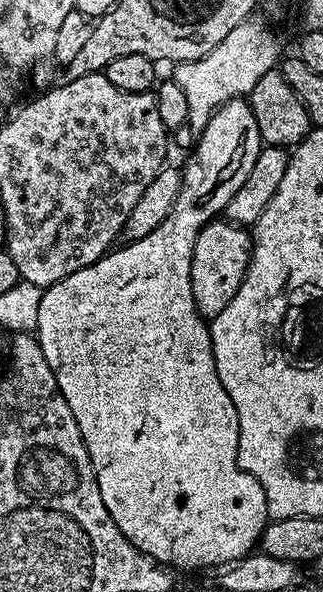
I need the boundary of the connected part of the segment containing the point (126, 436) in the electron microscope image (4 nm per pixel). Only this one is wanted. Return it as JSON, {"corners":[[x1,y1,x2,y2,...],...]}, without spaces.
{"corners":[[247,98,230,99,217,108,212,113,211,117,209,117,209,123,198,132,197,139,200,140,197,141,196,148,193,149,192,156,188,159,188,164,183,164,182,189,178,193,178,201,174,201,174,209,170,209,166,221,162,221,162,225,158,225,158,229,154,229,146,237,125,242,123,244,125,247,117,246,115,249,109,250,107,254,101,256,96,263,90,264,89,267,80,268,76,272,70,273,66,277,62,277,62,279,58,280,56,284,50,284,48,287,43,288,44,296,38,305,38,325,34,332,36,338,40,341,40,348,46,357,46,361,50,361,50,369,58,381,58,389,62,393,62,397,66,397,66,405,70,405,70,413,74,413,74,421,78,421,78,429,82,433,82,441,86,445,86,453,90,453,92,468,96,470,96,480,98,481,100,496,106,505,106,509,110,513,110,517,114,521,114,525,118,525,120,532,124,534,139,551,146,553,151,559,155,559,156,562,164,564,165,567,175,569,177,572,200,571,203,567,215,569,222,566,223,563,236,563,241,557,243,557,243,555,251,555,254,548,260,542,260,535,263,533,265,525,270,522,264,487,253,475,251,475,251,473,249,473,249,471,244,471,236,464,238,461,238,433,240,432,238,429,238,413,234,409,234,401,230,401,230,393,226,393,226,389,222,389,222,381,218,377,218,369,214,365,212,332,204,316,198,313,196,302,194,301,194,293,190,289,190,261,192,260,194,241,198,237,198,233,208,223,213,222,213,220,223,212,224,206,230,201,230,197,234,197,234,193,238,193,238,189,242,189,242,181,246,181,246,176,250,174,250,169,254,169,254,161,258,157,258,153,262,146,260,142,260,134,258,133,258,121,254,121,254,113,250,109]]}

